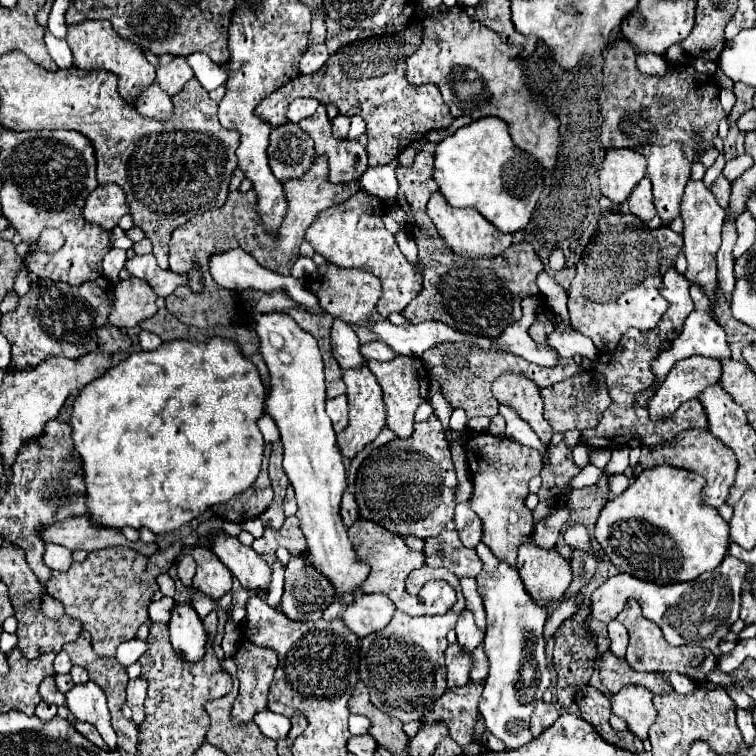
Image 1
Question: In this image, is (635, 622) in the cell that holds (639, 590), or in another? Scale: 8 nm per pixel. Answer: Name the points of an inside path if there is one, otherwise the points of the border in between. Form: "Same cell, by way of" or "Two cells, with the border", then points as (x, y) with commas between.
Two cells, with the border (617, 619), (620, 612), (624, 610), (625, 605), (630, 600), (636, 600), (641, 606), (641, 613), (660, 627), (668, 644), (675, 647), (685, 645)

